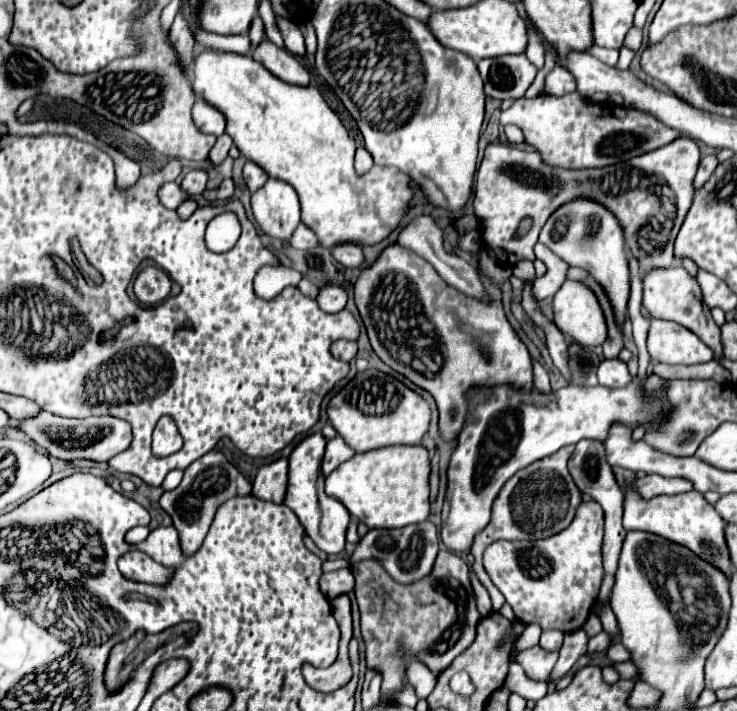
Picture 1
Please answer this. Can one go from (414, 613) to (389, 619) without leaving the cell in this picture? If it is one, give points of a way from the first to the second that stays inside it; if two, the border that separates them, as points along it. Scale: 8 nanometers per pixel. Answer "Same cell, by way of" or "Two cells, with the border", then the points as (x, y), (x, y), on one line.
Same cell, by way of (402, 614)

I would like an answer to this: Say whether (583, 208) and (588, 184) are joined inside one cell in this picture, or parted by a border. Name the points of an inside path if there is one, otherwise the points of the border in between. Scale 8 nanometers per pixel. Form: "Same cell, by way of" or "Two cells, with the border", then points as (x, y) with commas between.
Two cells, with the border (546, 222), (557, 209), (560, 209), (560, 206), (575, 201), (576, 198), (587, 198), (606, 207), (613, 213), (620, 224)

